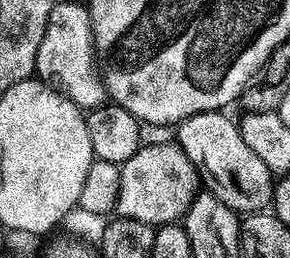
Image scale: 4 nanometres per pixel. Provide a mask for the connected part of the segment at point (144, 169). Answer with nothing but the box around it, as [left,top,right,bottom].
[115,142,201,228]

